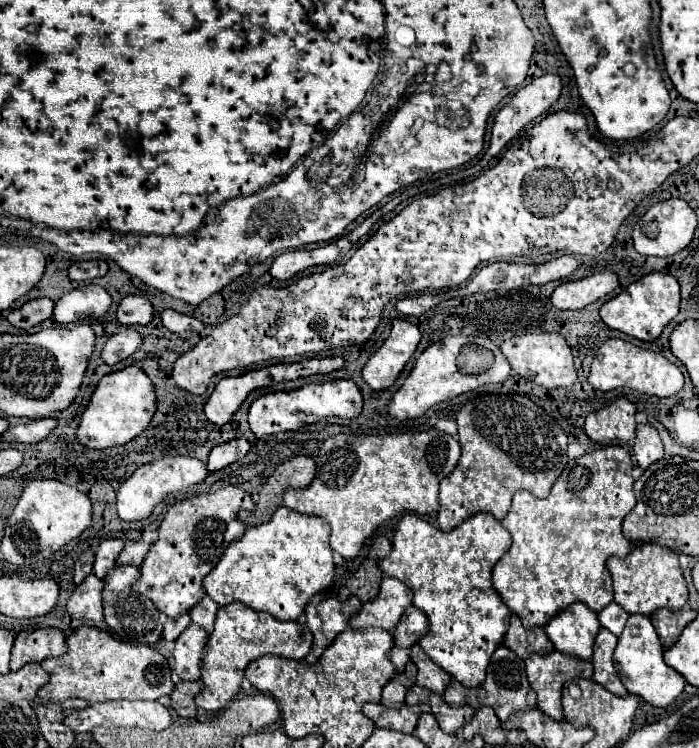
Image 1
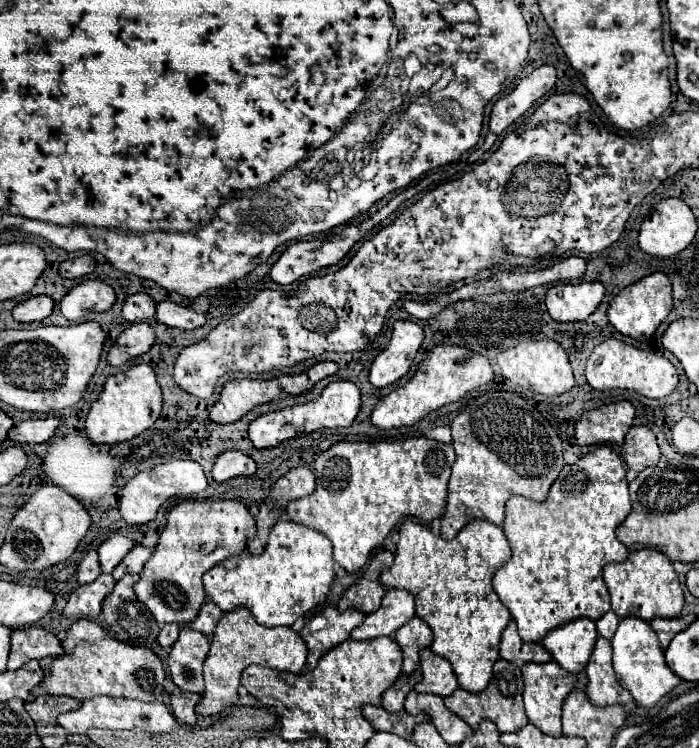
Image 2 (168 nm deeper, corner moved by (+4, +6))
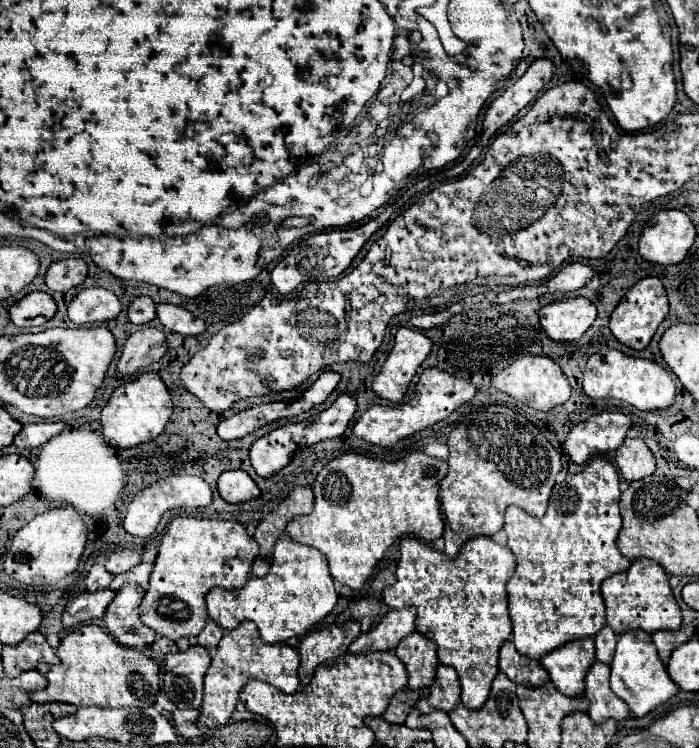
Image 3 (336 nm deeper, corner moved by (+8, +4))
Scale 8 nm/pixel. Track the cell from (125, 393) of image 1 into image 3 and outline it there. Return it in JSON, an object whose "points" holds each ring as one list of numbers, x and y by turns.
{"points":[[141,374,137,380,127,382,125,386,119,386,107,406,101,412,101,426,105,442,109,442,115,448,133,448,143,442,151,442,165,430,169,416,173,412,173,400,169,396,167,386,157,374]]}

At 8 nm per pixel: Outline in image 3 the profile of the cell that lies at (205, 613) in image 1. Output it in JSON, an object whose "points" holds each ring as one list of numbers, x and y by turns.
{"points":[[209,620,207,626,203,628,203,632,197,636,197,642,199,642,199,646,203,646,203,648,215,650,223,634,225,634,225,632,223,632,223,630,213,622,213,620]]}

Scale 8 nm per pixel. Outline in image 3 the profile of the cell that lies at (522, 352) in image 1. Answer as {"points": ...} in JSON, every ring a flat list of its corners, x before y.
{"points":[[521,356,521,358,517,358,517,362,507,366,501,374,497,374,491,384,495,390,509,394,517,402,521,402,537,412,549,412,555,406,565,404,571,396,571,386,567,382,565,374,561,372,559,364,547,356]]}

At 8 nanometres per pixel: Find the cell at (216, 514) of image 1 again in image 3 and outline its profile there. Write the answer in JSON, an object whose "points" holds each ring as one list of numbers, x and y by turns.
{"points":[[189,516,175,518,165,532,149,590,141,602,141,622,173,642,179,638,197,636,207,624,205,596,211,588,239,590,249,580,253,560,259,556,259,546,247,536,239,522,227,520,197,520]]}

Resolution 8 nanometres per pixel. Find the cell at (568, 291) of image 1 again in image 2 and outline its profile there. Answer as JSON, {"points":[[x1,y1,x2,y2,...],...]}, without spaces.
{"points":[[599,280,577,284,559,282,547,292,545,304,553,320,577,322,585,320,591,312,595,312,595,308,603,300,603,294,605,286]]}

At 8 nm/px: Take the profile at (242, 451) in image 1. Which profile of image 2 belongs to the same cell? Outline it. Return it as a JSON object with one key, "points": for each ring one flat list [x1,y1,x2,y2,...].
{"points":[[225,450,215,458,211,476,215,482,225,482,233,476,251,476,255,474,255,462,251,456,239,450]]}

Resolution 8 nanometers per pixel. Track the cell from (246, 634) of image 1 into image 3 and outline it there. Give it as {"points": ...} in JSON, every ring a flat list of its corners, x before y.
{"points":[[241,622,235,630,225,632,215,650,213,662,205,674,205,694,197,726,207,726,207,728,225,726,235,712,239,692,249,680,263,680,285,694,295,694,299,690,297,670,299,670,299,654,295,648,287,644,269,646,261,640,259,630,257,626,253,626,253,622]]}

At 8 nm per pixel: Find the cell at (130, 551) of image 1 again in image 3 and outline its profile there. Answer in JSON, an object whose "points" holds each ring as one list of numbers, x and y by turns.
{"points":[[141,562,141,566,135,566,129,574,119,574,113,578,111,582,111,590,117,592,123,584,139,584,139,586,147,586,149,584,149,576,151,576,151,564]]}

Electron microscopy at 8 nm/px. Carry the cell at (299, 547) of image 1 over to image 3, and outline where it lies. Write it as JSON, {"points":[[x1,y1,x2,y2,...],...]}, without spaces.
{"points":[[283,536,277,540,271,572,265,578,251,578,241,590,213,588,207,594,207,610,209,618,225,630,233,630,243,620,251,620,259,628,263,642,281,644,317,628,335,608,337,600,339,596,325,558,317,550,297,546,291,538]]}

